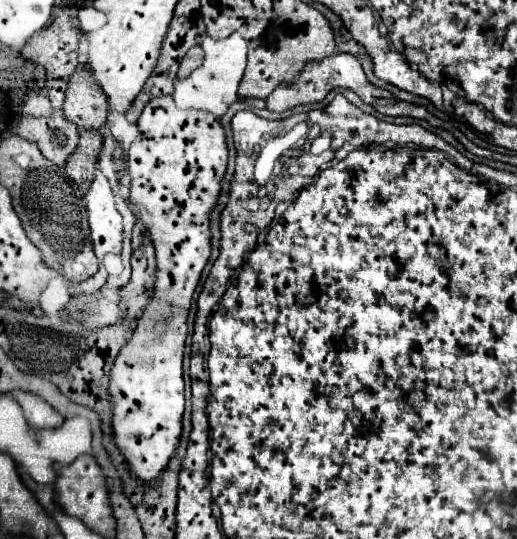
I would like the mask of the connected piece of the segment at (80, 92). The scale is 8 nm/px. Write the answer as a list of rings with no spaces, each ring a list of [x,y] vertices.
[[[78,65],[72,73],[62,109],[66,119],[76,123],[78,129],[100,129],[104,125],[108,99],[86,65]]]

